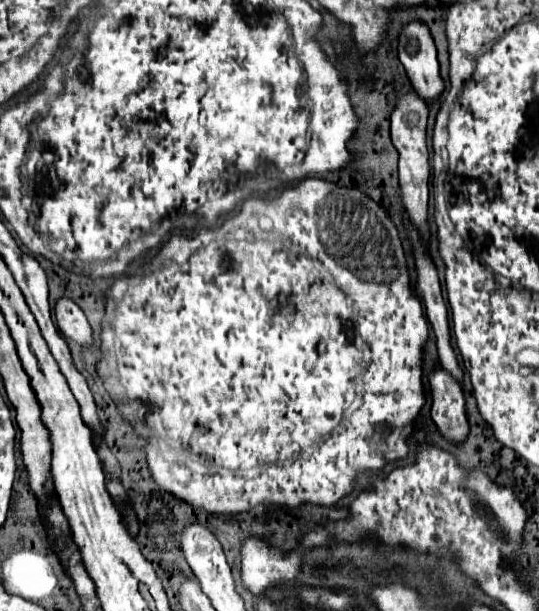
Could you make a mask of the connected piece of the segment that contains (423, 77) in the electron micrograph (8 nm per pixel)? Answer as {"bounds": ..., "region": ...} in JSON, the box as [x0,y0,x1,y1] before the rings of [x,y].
{"bounds":[398,22,444,102],"region":[[[410,22],[402,28],[398,56],[406,68],[414,92],[424,102],[438,100],[444,92],[444,82],[440,78],[432,36],[422,22]]]}

